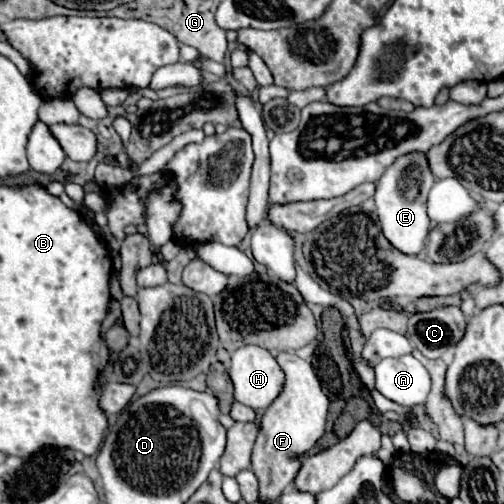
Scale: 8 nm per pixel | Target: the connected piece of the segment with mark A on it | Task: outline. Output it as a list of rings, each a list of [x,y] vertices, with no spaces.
[[[411,354],[399,358],[383,358],[375,364],[375,384],[377,390],[397,402],[399,406],[419,406],[425,404],[431,378],[423,364]]]

